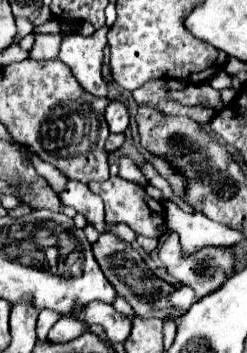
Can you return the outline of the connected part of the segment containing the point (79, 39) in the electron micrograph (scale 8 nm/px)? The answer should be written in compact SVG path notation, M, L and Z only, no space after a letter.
M103 26L93 36L81 36L79 32L63 34L59 60L65 62L75 74L77 82L95 96L107 96L107 86L101 76L103 50L107 44L109 26Z

